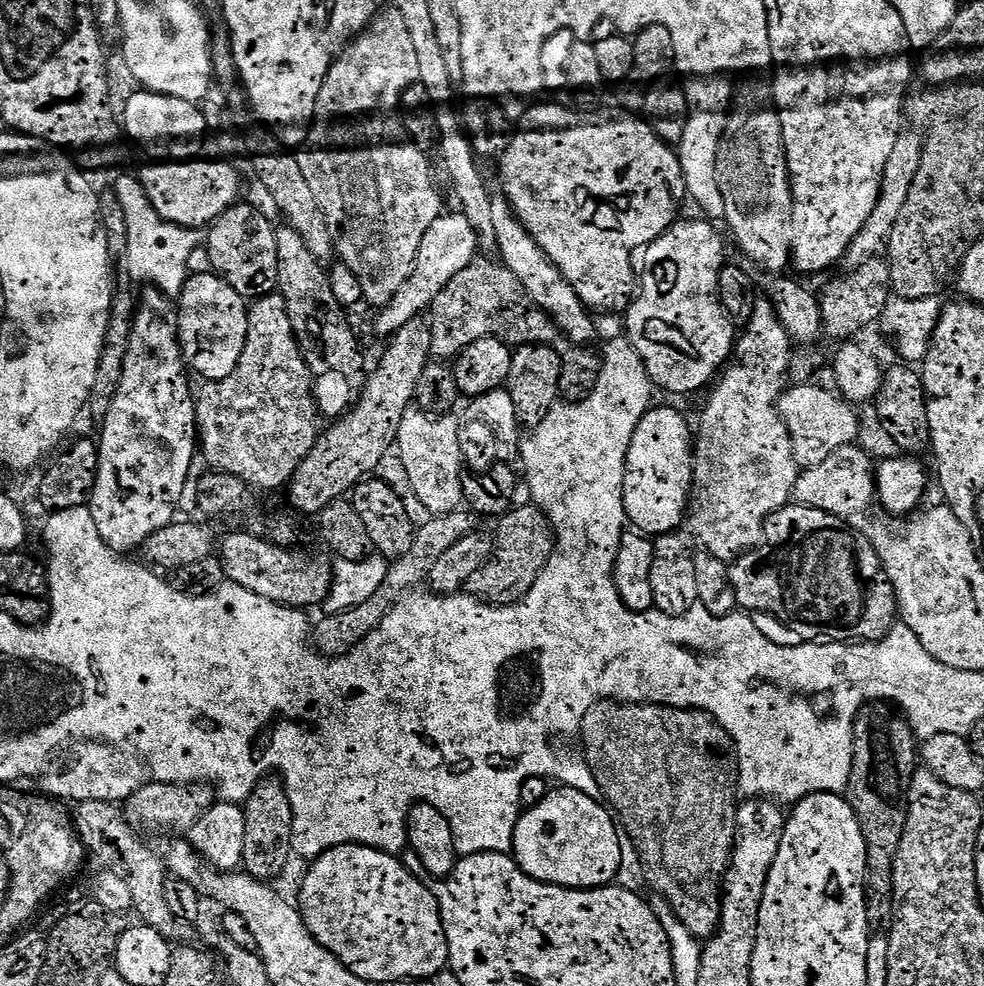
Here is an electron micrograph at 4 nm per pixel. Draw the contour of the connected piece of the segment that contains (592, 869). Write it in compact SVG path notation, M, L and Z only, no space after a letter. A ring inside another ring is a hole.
M556 786L553 792L546 793L529 812L527 809L521 815L512 839L514 859L527 876L547 884L557 884L563 888L603 888L615 881L612 879L619 874L620 863L624 860L620 836L622 840L622 832L613 813L597 797L582 794L582 790Z

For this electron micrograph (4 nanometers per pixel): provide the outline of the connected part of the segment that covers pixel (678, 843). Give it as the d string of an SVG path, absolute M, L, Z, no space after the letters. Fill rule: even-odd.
M611 699L599 700L594 706L590 706L590 710L586 710L586 718L582 718L578 736L579 739L584 739L582 756L598 782L600 796L607 801L611 811L618 817L627 839L628 836L632 839L632 844L640 855L640 864L644 867L644 876L648 879L649 886L672 907L673 914L680 919L681 926L690 935L697 936L700 942L711 940L720 927L722 885L724 875L732 867L732 852L736 848L736 810L741 799L736 744L730 738L730 734L709 712L700 712L696 708L671 708L665 704L626 704Z

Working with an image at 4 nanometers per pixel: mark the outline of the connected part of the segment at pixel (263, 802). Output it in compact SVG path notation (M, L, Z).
M276 774L265 776L250 794L250 798L243 805L243 810L246 818L246 846L244 847L243 871L254 877L255 880L275 881L275 876L280 876L287 870L288 863L292 860L292 852L294 856L294 841L296 840L292 803L288 797L288 790L284 785L283 779Z

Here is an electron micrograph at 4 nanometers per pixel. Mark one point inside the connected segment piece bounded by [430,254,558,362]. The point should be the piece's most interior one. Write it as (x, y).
(486, 300)

